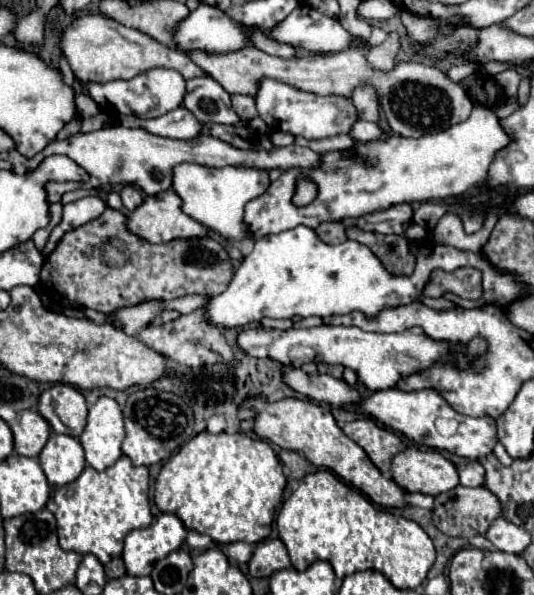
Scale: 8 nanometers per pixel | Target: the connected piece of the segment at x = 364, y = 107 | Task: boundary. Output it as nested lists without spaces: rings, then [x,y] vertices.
[[[362,87],[362,91],[354,91],[352,103],[354,103],[360,119],[366,119],[372,123],[378,121],[380,107],[378,107],[378,99],[374,99],[374,91],[370,91],[370,87]]]

